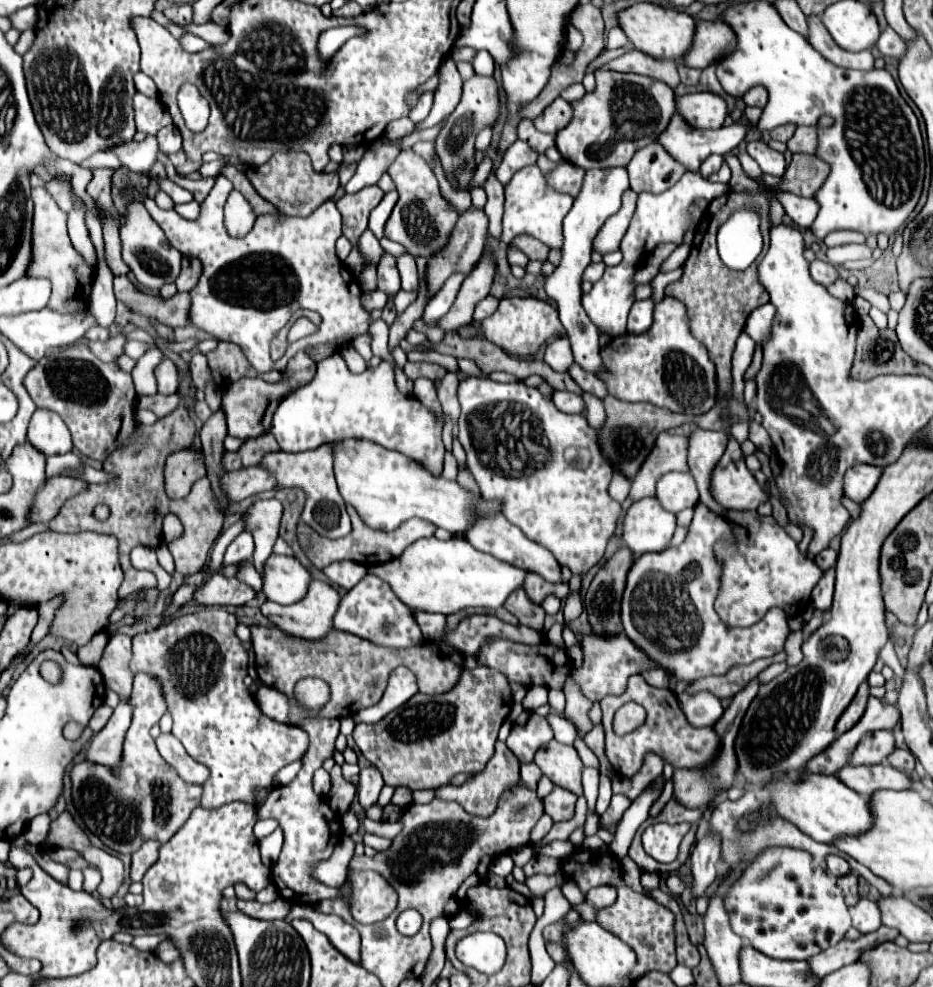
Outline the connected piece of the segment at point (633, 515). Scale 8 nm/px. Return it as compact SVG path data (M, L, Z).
M655 497L635 501L623 517L623 541L635 553L667 549L675 533L675 515L665 511Z

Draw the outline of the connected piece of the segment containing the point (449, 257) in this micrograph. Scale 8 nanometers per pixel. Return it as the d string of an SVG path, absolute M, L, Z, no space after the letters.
M471 207L469 211L465 213L459 213L457 217L457 223L451 231L451 239L447 241L447 247L443 247L443 251L439 251L439 255L433 255L429 259L429 267L427 267L427 283L429 283L429 297L435 295L435 291L445 283L445 279L457 271L463 271L463 273L469 273L481 259L481 253L483 253L483 247L485 247L485 241L487 241L487 231L489 227L489 219L485 215L485 211L479 211L475 207Z

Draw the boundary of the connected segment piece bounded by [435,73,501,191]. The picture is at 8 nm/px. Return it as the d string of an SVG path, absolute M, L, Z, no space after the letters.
M475 73L471 79L467 79L463 83L461 101L459 101L457 109L447 117L445 125L441 127L441 131L435 139L435 151L441 157L443 171L447 173L447 179L455 191L459 189L459 187L455 187L455 167L459 167L459 163L467 163L467 159L475 157L475 137L479 135L481 129L495 125L499 109L501 109L499 85L493 77L483 77L483 75Z

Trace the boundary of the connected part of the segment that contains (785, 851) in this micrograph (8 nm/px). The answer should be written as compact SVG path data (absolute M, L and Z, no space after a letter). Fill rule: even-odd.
M791 847L763 849L729 887L723 901L731 929L751 947L773 959L809 959L811 955L839 943L839 939L843 939L851 927L851 917L843 891L837 885L837 877L831 875L827 867L821 867L807 851L797 851Z

